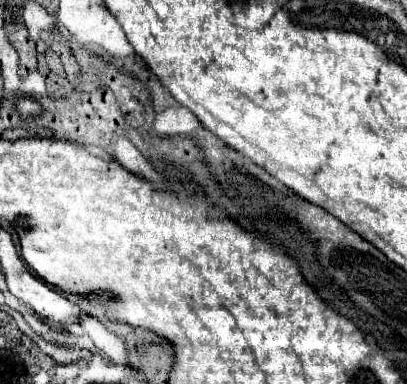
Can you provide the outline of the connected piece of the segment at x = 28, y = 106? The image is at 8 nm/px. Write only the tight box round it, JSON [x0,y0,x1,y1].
[17,99,41,117]

